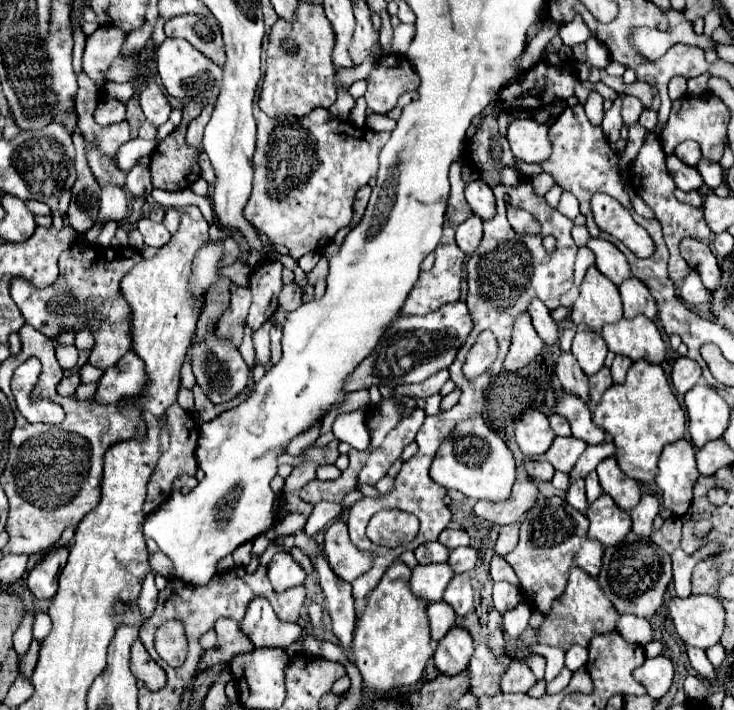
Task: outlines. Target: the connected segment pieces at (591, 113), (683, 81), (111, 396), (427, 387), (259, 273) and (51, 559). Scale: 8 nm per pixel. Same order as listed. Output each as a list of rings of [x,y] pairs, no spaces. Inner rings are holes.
[[[597,92],[589,94],[585,102],[585,112],[593,124],[601,124],[601,120],[603,120],[603,98],[597,96]]]
[[[683,76],[671,80],[671,100],[677,100],[687,94],[687,79]]]
[[[129,350],[115,366],[105,370],[99,380],[95,400],[101,404],[117,404],[125,396],[137,396],[147,386],[147,380],[143,360]]]
[[[441,370],[437,374],[433,374],[431,378],[427,378],[425,382],[421,384],[411,384],[411,386],[401,386],[401,388],[395,388],[395,394],[397,396],[417,396],[417,398],[427,398],[427,396],[433,396],[441,390],[441,386],[449,380],[449,372],[447,370]]]
[[[263,260],[253,270],[251,284],[249,284],[253,294],[253,304],[247,316],[247,326],[253,332],[259,330],[277,310],[277,296],[283,288],[281,270],[283,264],[279,260]]]
[[[57,546],[39,560],[27,576],[27,588],[35,594],[35,598],[53,598],[57,592],[57,576],[67,562],[69,550],[65,546]]]

